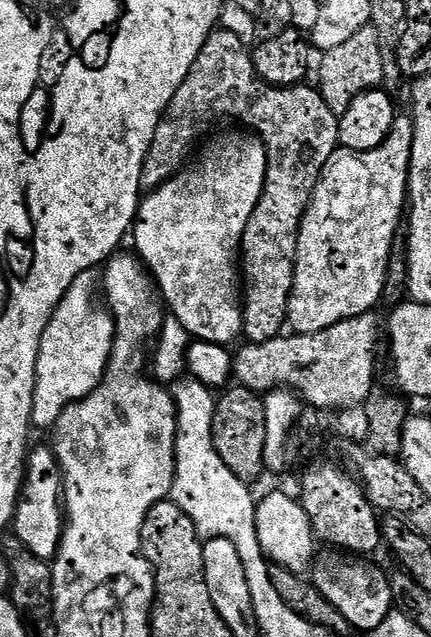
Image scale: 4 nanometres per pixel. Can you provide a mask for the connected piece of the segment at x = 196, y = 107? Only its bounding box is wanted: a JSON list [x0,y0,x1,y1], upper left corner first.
[140,28,339,345]

